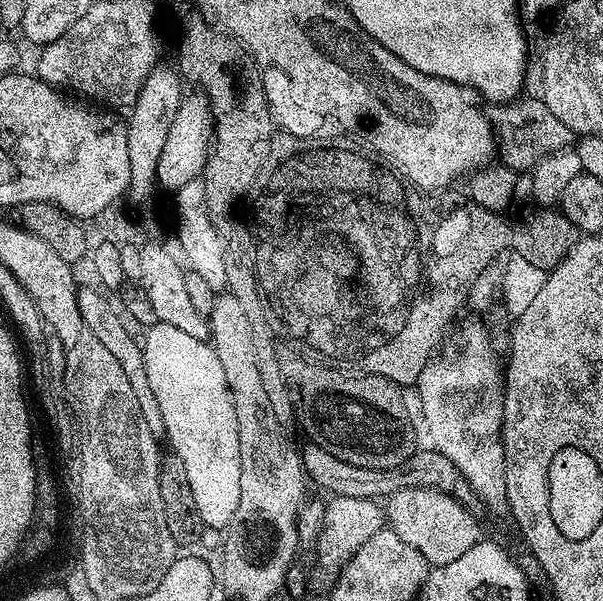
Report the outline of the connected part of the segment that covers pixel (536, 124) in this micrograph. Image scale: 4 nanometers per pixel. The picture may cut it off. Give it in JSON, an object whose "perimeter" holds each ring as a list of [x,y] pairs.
{"perimeter":[[[519,97],[511,99],[509,103],[499,103],[491,106],[488,111],[490,126],[494,128],[496,136],[496,151],[501,162],[515,173],[532,169],[541,159],[554,154],[555,151],[570,149],[575,146],[576,134],[564,122],[560,121],[548,109],[540,97],[526,99]]]}

